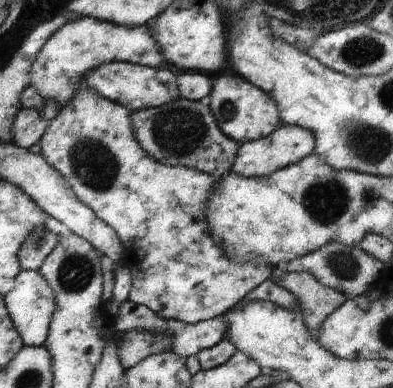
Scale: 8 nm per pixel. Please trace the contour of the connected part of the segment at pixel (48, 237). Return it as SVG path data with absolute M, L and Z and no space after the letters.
M39 226L35 232L27 234L16 256L22 270L38 271L53 248L59 244L57 238L59 235L51 232L47 226Z

